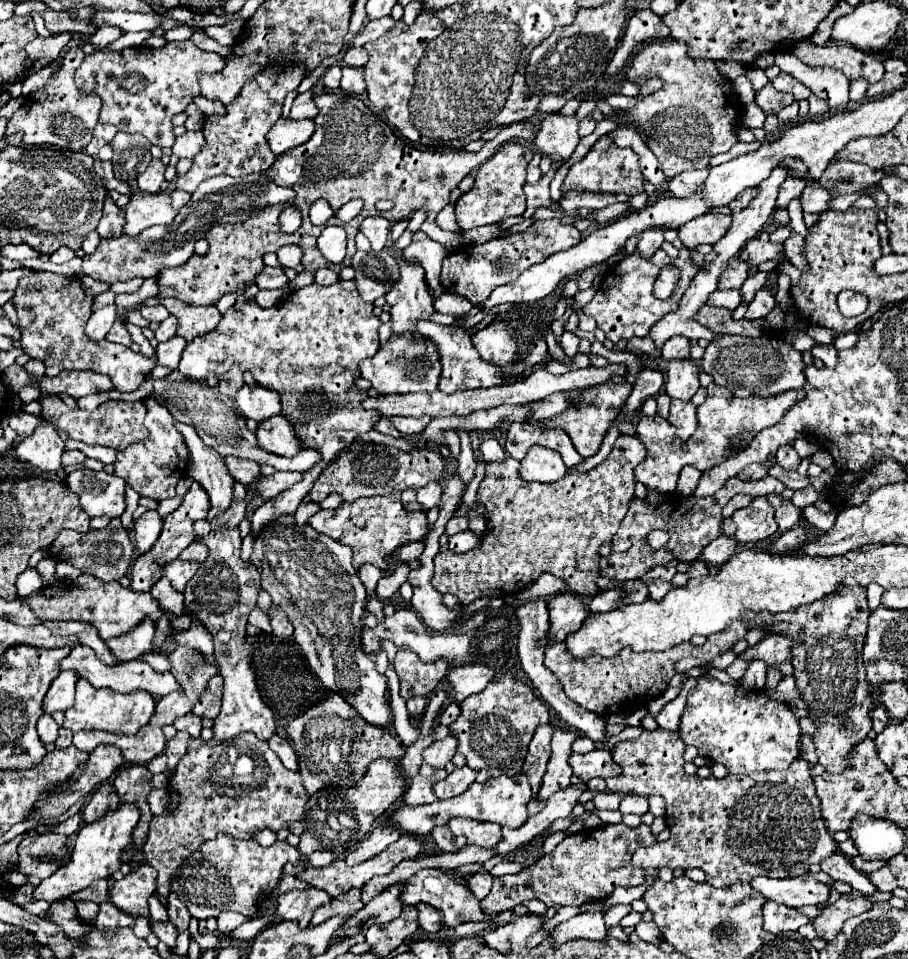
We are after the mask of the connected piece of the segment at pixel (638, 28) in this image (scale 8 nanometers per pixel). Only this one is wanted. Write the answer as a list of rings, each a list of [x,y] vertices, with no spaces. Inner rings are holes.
[[[651,10],[635,12],[629,18],[627,32],[623,36],[623,42],[617,48],[615,58],[609,64],[607,76],[615,76],[619,70],[623,70],[627,66],[627,60],[629,60],[629,56],[637,44],[641,44],[645,40],[655,40],[655,38],[667,38],[667,36],[669,36],[669,28],[663,24],[661,16],[657,16]]]

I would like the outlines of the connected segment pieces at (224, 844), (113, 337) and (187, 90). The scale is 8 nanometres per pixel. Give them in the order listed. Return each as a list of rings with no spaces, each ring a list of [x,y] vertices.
[[[217,834],[217,838],[203,842],[201,848],[173,872],[171,892],[183,900],[189,914],[197,920],[217,918],[225,910],[255,918],[259,912],[259,902],[269,896],[273,888],[277,888],[287,862],[299,862],[299,850],[287,842],[277,840],[271,848],[261,848],[255,840],[245,842],[229,834]]]
[[[121,318],[115,320],[113,328],[111,328],[109,334],[107,334],[107,340],[111,340],[111,342],[119,342],[119,344],[123,344],[123,346],[131,346],[131,334],[127,332],[125,322],[123,322]]]
[[[191,40],[169,42],[163,48],[125,48],[121,52],[101,52],[85,56],[75,72],[75,84],[81,92],[95,92],[103,100],[99,122],[113,124],[121,132],[139,132],[151,144],[173,146],[171,118],[199,96],[197,72],[221,72],[223,56],[199,50]]]

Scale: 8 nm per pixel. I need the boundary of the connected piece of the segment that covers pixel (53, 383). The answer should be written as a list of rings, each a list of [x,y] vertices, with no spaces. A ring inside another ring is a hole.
[[[65,370],[53,378],[44,375],[35,382],[35,387],[42,393],[65,392],[71,398],[115,390],[109,376],[97,372],[75,372],[75,370]]]

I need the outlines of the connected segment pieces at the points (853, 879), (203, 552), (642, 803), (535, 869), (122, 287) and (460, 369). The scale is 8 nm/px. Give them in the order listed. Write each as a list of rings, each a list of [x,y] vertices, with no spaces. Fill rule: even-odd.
[[[835,852],[833,856],[825,858],[819,866],[821,866],[821,870],[823,870],[825,874],[829,874],[833,880],[847,882],[849,886],[853,886],[855,890],[863,892],[865,896],[869,896],[869,894],[873,894],[873,892],[877,890],[877,888],[869,882],[869,878],[867,878],[865,874],[861,874],[859,870],[855,870],[853,864],[851,864],[851,860],[849,860],[845,854],[841,854],[841,852]]]
[[[193,542],[191,546],[187,546],[181,554],[179,554],[179,558],[181,560],[195,560],[195,562],[205,562],[207,560],[207,548],[205,548],[205,544],[201,544],[201,542]]]
[[[627,794],[621,800],[621,814],[637,814],[643,816],[649,810],[647,798],[645,796],[637,796],[637,794]]]
[[[605,824],[593,830],[581,830],[567,836],[555,846],[551,854],[545,854],[531,868],[513,874],[493,878],[493,888],[485,900],[481,900],[481,910],[485,914],[501,914],[515,908],[527,900],[541,900],[547,908],[551,906],[581,906],[585,902],[597,902],[611,896],[617,886],[629,888],[645,882],[645,872],[631,864],[637,848],[655,844],[651,828],[641,824],[629,828],[627,824]]]
[[[131,278],[131,280],[127,280],[127,282],[117,282],[117,284],[113,284],[111,290],[113,290],[115,294],[121,294],[121,292],[137,292],[137,290],[141,288],[141,284],[143,284],[143,278]]]
[[[419,320],[415,324],[415,328],[417,328],[417,332],[423,332],[427,338],[433,338],[437,348],[439,348],[443,372],[441,372],[438,389],[442,392],[452,394],[459,392],[459,390],[486,388],[507,382],[499,368],[495,368],[493,364],[487,364],[487,362],[481,360],[475,346],[471,344],[471,338],[469,338],[467,330],[441,326],[441,324],[435,324],[435,322],[429,322],[429,320]]]

